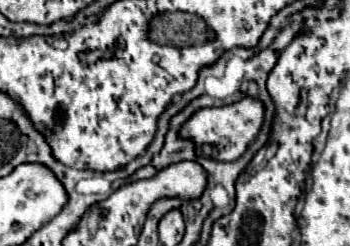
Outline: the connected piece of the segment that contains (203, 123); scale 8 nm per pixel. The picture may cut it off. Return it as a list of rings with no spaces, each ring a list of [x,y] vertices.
[[[245,97],[233,105],[225,105],[225,107],[209,107],[209,109],[201,109],[197,111],[181,129],[181,137],[189,137],[193,139],[197,145],[209,143],[209,145],[217,145],[219,153],[217,159],[221,161],[235,161],[239,159],[245,149],[257,139],[261,127],[263,127],[263,117],[265,117],[265,105],[261,99],[251,99]]]

